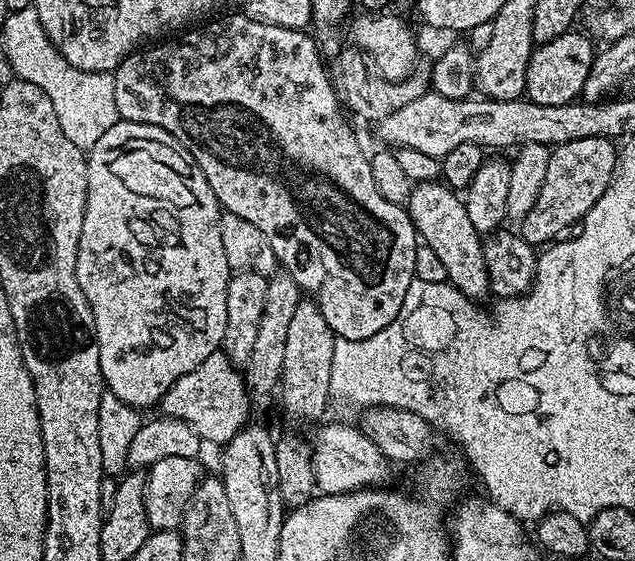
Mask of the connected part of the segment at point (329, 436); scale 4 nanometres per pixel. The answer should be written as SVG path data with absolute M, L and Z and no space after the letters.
M324 424L320 425L322 428L318 430L317 437L312 437L311 440L318 493L334 496L339 492L355 492L359 488L377 486L385 482L381 480L388 478L391 461L380 452L379 446L371 438L365 436L360 427L352 428L349 424Z

